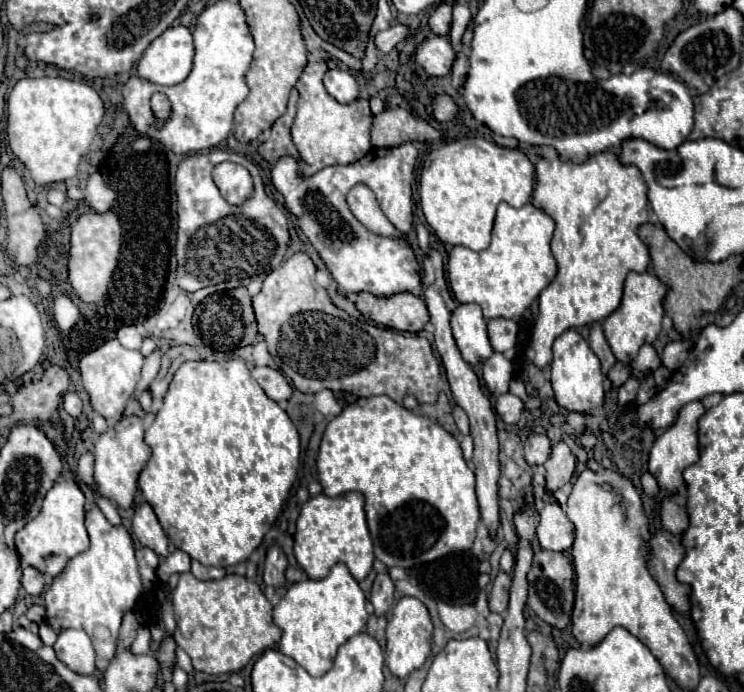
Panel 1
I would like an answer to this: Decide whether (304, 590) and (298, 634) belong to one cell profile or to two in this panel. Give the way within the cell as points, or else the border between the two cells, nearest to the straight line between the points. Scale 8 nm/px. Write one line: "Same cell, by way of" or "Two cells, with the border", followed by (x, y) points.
Same cell, by way of (320, 608)

